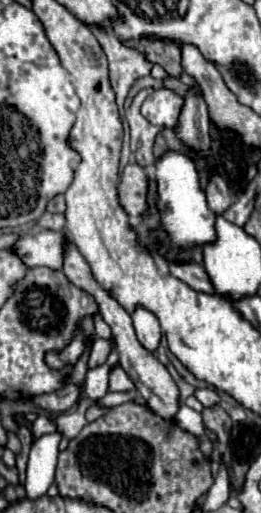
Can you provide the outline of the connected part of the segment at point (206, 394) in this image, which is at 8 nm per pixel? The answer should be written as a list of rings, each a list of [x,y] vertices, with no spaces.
[[[196,389],[194,397],[196,397],[204,407],[210,407],[210,405],[220,403],[220,397],[218,397],[218,393],[216,393],[214,389]]]

